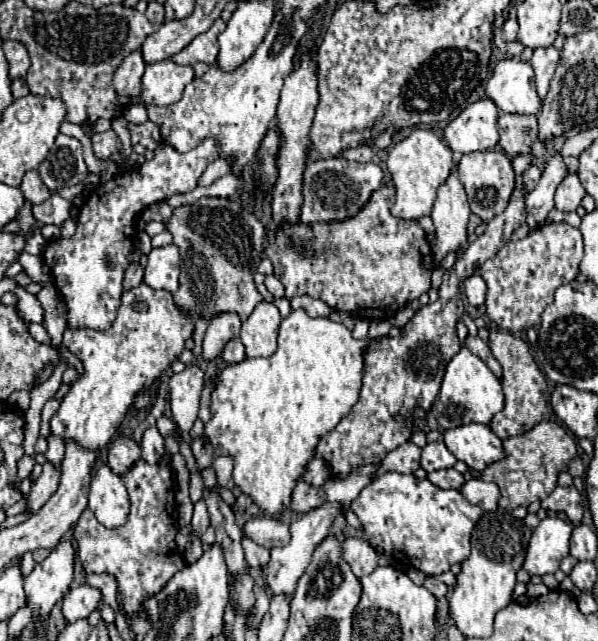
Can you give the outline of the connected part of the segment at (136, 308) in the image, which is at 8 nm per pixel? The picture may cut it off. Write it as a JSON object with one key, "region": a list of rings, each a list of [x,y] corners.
{"region":[[[144,283],[124,291],[118,317],[110,329],[66,329],[62,343],[84,363],[84,373],[64,395],[58,413],[50,421],[50,433],[64,441],[72,439],[88,451],[106,447],[130,411],[134,397],[180,357],[184,341],[192,333],[194,321],[174,307],[172,295],[164,290],[150,291]]]}

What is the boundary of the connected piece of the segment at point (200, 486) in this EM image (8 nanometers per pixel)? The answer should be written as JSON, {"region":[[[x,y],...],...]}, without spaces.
{"region":[[[190,473],[190,499],[192,503],[200,501],[202,499],[202,493],[204,493],[204,479],[200,473]]]}

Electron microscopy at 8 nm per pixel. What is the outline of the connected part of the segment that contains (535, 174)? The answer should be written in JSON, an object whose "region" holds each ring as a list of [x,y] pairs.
{"region":[[[530,165],[530,167],[522,173],[522,183],[524,183],[524,189],[526,189],[526,191],[532,191],[532,189],[538,185],[540,175],[542,175],[542,171],[540,171],[536,165]]]}

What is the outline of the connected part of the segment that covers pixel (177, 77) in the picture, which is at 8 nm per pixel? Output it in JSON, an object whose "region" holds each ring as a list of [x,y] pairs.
{"region":[[[170,59],[146,65],[142,75],[144,105],[172,105],[184,93],[184,87],[194,79],[194,69],[178,65]]]}

